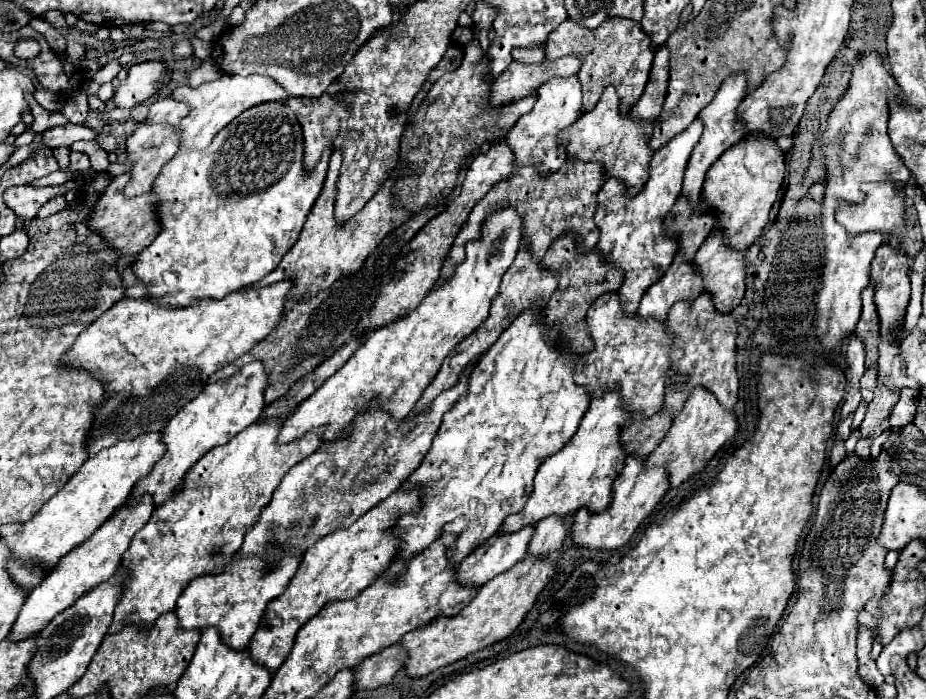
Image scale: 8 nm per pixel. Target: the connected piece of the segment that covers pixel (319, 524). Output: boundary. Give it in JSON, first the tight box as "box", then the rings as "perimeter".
{"box":[240,365,474,555],"perimeter":[[[468,365],[468,369],[460,373],[458,383],[452,389],[440,393],[412,419],[396,421],[388,411],[384,411],[378,399],[366,403],[364,409],[348,425],[348,433],[330,443],[322,443],[316,453],[312,453],[312,457],[306,457],[286,473],[284,481],[272,495],[272,501],[268,503],[256,525],[250,529],[254,533],[250,537],[244,537],[240,553],[262,555],[264,543],[270,539],[266,531],[270,529],[278,531],[278,541],[294,545],[296,553],[304,553],[320,537],[336,529],[350,527],[360,515],[364,515],[368,509],[396,491],[422,463],[432,445],[432,439],[438,433],[444,413],[452,409],[452,405],[466,393],[472,369],[474,365]]]}

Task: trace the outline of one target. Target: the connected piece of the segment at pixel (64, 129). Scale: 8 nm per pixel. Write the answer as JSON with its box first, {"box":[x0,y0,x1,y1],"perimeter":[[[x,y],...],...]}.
{"box":[42,125,96,149],"perimeter":[[[62,125],[62,127],[52,127],[48,131],[44,131],[42,135],[42,143],[50,149],[60,147],[60,145],[72,145],[74,141],[94,141],[96,139],[96,129],[90,125]]]}

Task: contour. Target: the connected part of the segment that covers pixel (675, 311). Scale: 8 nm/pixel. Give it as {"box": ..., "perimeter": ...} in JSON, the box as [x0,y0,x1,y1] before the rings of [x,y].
{"box":[664,293,738,415],"perimeter":[[[700,293],[694,301],[678,301],[668,313],[668,331],[676,335],[676,345],[684,349],[684,357],[678,359],[668,371],[664,405],[674,409],[674,415],[684,407],[690,391],[696,385],[706,387],[716,395],[720,405],[732,409],[738,401],[738,373],[736,373],[736,335],[738,321],[732,313],[720,313],[714,307],[710,293]]]}

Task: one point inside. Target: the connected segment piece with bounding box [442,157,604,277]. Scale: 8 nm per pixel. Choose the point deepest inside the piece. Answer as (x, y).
(551, 205)

